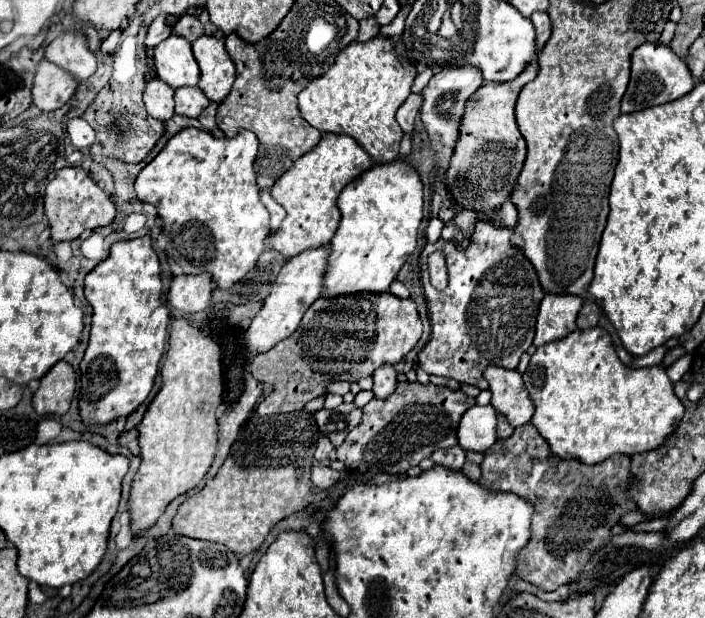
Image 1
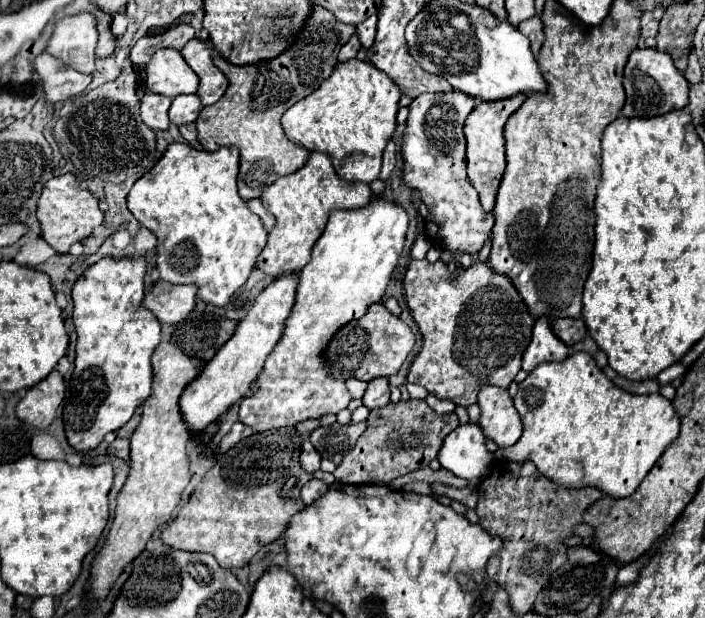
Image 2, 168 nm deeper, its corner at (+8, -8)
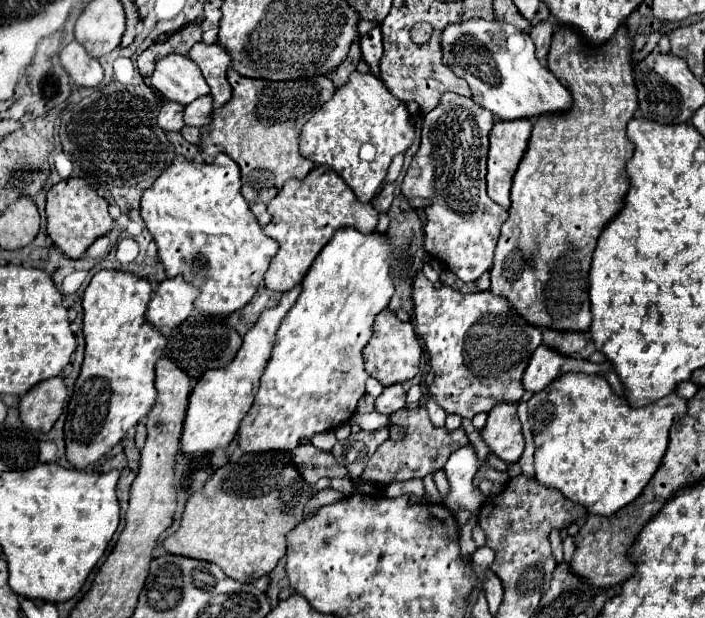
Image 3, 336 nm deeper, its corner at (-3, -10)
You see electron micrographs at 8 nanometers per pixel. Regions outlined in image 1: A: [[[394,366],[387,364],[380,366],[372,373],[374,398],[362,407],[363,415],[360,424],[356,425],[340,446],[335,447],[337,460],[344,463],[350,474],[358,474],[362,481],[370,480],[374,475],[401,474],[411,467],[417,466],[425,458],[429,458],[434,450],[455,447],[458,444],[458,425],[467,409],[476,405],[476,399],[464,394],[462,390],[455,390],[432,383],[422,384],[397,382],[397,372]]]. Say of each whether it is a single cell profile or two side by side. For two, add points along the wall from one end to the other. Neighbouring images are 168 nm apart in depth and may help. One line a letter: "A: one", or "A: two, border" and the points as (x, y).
A: two, border (397, 382), (387, 397), (375, 397)

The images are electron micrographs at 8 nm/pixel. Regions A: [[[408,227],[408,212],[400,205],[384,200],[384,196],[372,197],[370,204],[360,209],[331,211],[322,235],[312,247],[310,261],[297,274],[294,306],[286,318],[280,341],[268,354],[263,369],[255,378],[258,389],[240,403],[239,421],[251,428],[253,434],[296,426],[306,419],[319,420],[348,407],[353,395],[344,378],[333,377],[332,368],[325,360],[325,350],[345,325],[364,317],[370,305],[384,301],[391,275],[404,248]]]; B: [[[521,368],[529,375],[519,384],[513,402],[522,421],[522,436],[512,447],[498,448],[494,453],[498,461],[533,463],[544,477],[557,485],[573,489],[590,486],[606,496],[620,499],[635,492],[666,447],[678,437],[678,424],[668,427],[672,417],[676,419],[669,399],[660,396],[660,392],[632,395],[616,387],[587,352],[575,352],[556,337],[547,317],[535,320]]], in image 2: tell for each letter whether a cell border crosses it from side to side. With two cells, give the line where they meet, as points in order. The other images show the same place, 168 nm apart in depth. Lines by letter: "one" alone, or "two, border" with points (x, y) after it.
A: one
B: two, border (572, 350), (563, 360), (541, 362), (529, 373)

